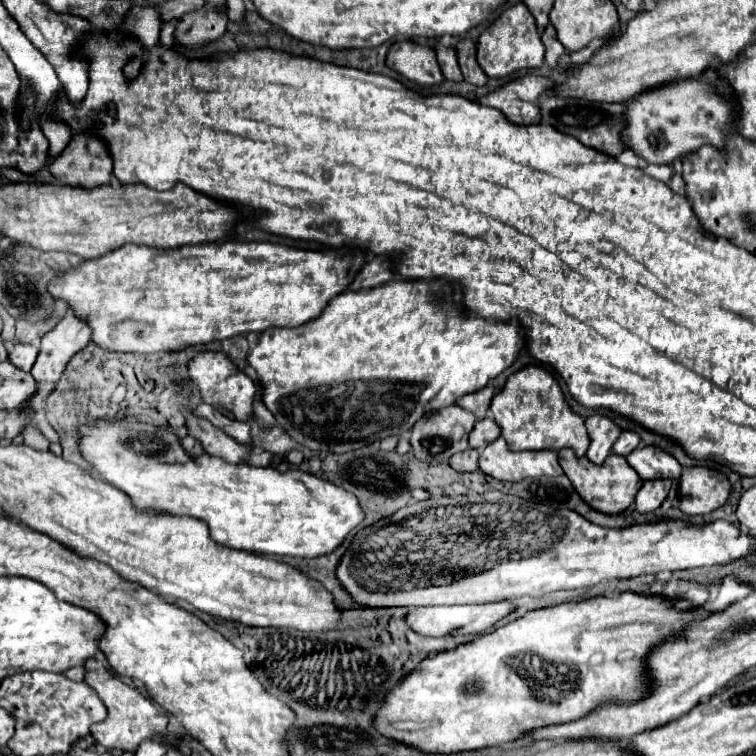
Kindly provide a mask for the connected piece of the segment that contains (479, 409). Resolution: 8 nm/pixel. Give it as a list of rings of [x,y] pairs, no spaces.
[[[489,384],[487,388],[483,388],[483,390],[479,390],[479,392],[473,392],[471,396],[459,398],[459,400],[457,400],[457,406],[461,406],[461,408],[473,412],[475,418],[479,420],[479,418],[485,418],[485,416],[489,414],[489,402],[491,402],[493,394],[495,394],[495,388]]]

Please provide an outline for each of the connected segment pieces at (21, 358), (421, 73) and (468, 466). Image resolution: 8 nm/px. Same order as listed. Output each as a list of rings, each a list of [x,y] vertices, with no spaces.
[[[13,344],[9,346],[9,362],[13,362],[17,368],[21,370],[31,370],[33,364],[35,364],[35,358],[37,358],[39,350],[35,346],[29,346],[29,344]]]
[[[411,40],[391,44],[387,52],[387,66],[423,88],[439,86],[443,82],[435,50]]]
[[[469,448],[469,450],[463,450],[455,456],[451,456],[449,462],[457,472],[475,472],[477,470],[477,458],[479,458],[479,452]]]

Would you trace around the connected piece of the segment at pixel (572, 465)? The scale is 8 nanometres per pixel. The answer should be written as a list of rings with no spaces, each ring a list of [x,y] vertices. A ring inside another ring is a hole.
[[[563,448],[559,450],[559,464],[565,470],[565,476],[571,480],[573,488],[579,492],[579,496],[587,504],[591,504],[591,508],[607,514],[619,514],[629,508],[643,484],[639,474],[627,464],[627,458],[619,454],[611,454],[603,464],[591,464],[587,456],[577,456],[573,450]]]

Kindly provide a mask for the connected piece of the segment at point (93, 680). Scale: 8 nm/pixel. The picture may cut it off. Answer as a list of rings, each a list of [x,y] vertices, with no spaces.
[[[89,658],[85,668],[87,668],[85,682],[99,694],[99,698],[103,700],[103,704],[109,710],[107,720],[103,720],[101,724],[95,724],[95,728],[91,730],[93,738],[101,746],[105,746],[107,750],[135,752],[143,740],[151,740],[153,736],[159,736],[163,744],[167,744],[171,748],[181,748],[181,738],[167,730],[167,724],[169,724],[167,712],[161,712],[159,706],[155,702],[151,702],[149,698],[145,698],[137,688],[131,688],[131,686],[123,684],[117,676],[109,674],[109,668],[105,668],[97,658]]]

